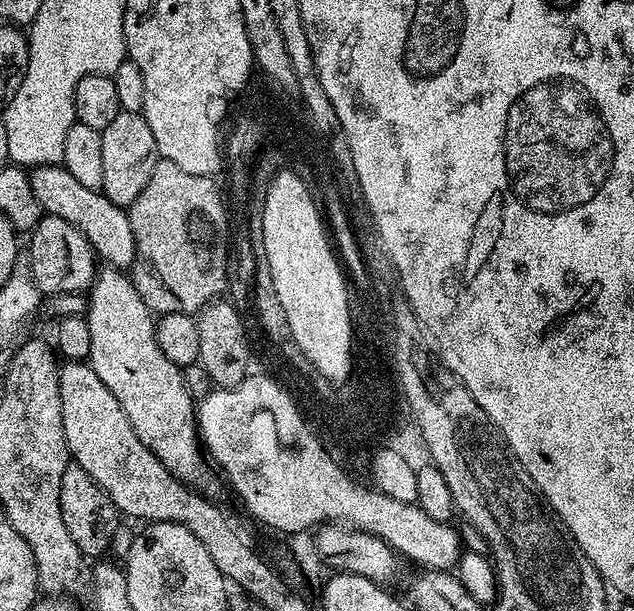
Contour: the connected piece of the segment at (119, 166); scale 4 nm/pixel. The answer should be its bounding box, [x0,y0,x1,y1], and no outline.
[101,112,161,207]

